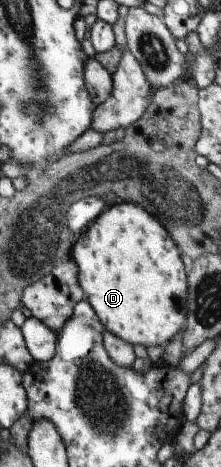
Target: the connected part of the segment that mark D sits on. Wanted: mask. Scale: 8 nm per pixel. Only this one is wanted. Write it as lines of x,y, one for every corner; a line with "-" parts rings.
117,201
77,235
70,254
77,267
76,279
84,300
89,303
104,332
121,339
129,346
153,348
167,343
186,324
186,273
178,248
167,231
140,206

